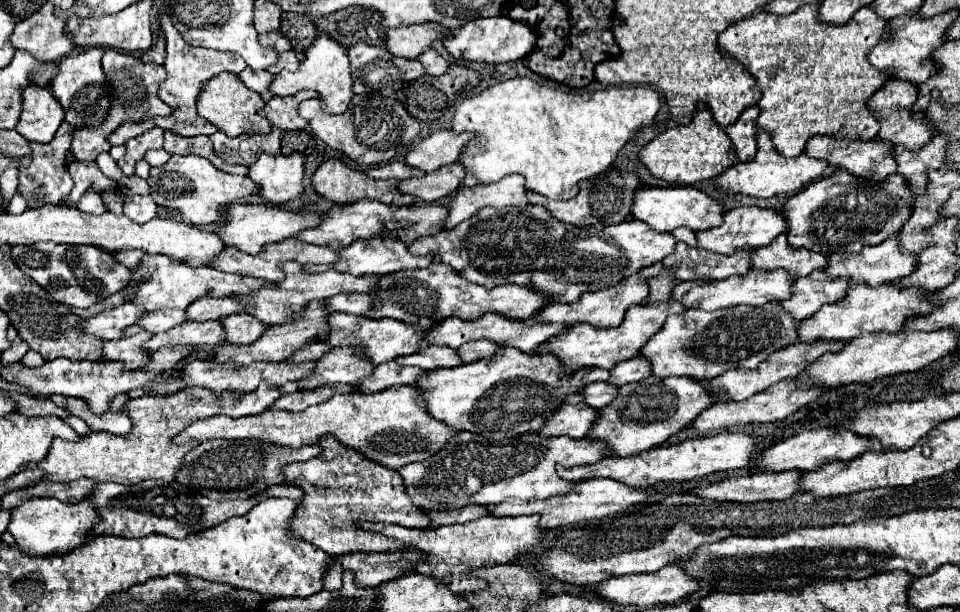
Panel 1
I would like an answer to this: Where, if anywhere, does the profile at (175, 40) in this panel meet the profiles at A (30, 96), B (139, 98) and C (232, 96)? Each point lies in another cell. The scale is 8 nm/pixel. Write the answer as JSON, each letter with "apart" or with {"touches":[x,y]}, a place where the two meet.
{"A":"apart","B":{"touches":[160,99]},"C":{"touches":[200,94]}}

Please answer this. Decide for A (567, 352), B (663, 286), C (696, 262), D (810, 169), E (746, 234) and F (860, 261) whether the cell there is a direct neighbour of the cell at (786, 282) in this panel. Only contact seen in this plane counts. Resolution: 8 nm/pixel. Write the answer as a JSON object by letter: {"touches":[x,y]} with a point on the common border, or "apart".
{"A":{"touches":[679,302]},"B":{"touches":[672,288]},"C":{"touches":[717,279]},"D":"apart","E":"apart","F":"apart"}

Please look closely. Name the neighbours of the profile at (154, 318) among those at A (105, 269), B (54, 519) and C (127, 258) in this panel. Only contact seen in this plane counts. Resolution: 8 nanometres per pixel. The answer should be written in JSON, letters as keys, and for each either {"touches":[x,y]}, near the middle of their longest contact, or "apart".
{"A":"apart","B":"apart","C":"apart"}

